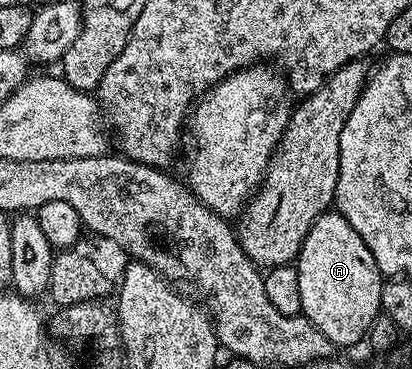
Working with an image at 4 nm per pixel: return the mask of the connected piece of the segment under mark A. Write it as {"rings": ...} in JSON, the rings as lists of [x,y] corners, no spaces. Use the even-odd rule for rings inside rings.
{"rings":[[[329,210],[316,221],[313,229],[309,229],[303,248],[299,250],[297,282],[301,285],[301,314],[314,327],[321,329],[321,333],[325,333],[325,337],[329,337],[336,348],[362,344],[367,330],[381,313],[379,306],[384,278],[379,272],[377,261],[373,261],[373,253],[369,253],[365,241],[361,241],[361,233],[357,233],[357,229],[353,229],[353,225],[349,225],[349,221],[345,221],[345,217],[341,217],[338,211]]]}

